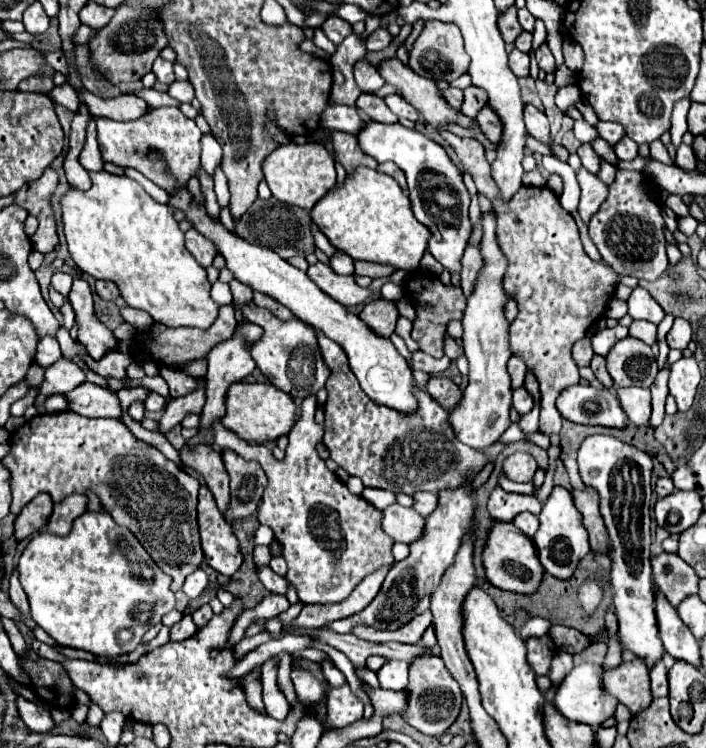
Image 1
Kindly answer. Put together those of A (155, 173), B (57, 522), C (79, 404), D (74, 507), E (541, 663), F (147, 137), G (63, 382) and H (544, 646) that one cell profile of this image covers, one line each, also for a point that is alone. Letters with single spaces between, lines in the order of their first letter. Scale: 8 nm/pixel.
A F
B D
C
E H
G

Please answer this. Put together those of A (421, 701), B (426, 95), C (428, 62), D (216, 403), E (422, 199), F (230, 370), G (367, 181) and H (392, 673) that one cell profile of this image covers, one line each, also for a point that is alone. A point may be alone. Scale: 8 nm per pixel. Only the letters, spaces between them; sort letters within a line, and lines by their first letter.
A
B
C
D F
E
G
H

